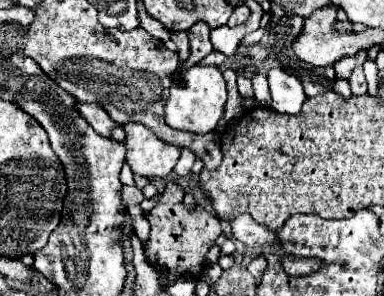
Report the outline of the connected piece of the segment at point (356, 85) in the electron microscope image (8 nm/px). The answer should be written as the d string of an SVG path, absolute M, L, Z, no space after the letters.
M357 66L351 72L349 84L351 84L351 92L353 94L365 94L367 92L367 82L365 82L365 74L363 74L363 66Z

